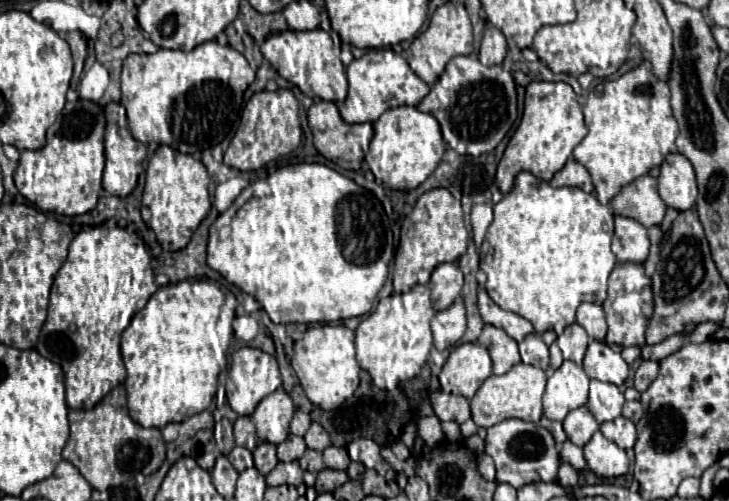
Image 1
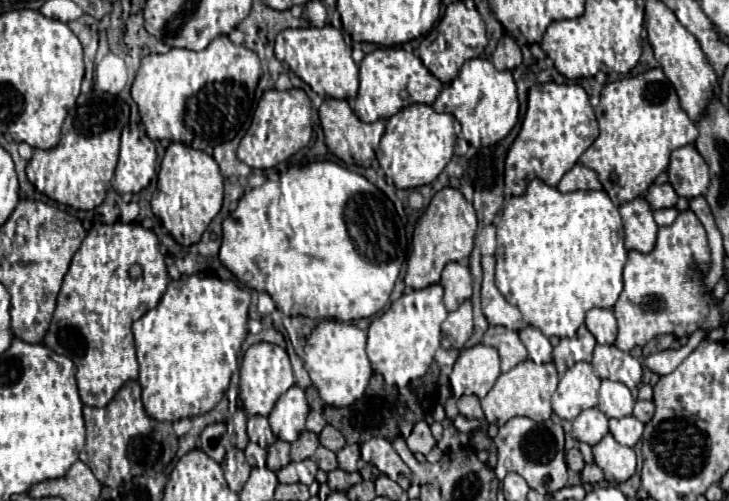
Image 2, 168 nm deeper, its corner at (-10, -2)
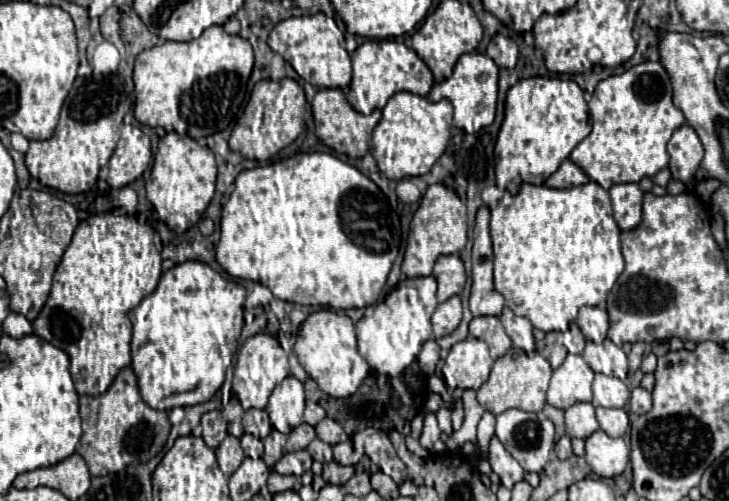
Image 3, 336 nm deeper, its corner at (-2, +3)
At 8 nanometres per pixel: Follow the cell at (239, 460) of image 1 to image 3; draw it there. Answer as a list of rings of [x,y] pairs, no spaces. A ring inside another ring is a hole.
[[[244,434],[240,438],[241,447],[247,457],[258,459],[264,452],[264,444],[261,439],[249,434]]]

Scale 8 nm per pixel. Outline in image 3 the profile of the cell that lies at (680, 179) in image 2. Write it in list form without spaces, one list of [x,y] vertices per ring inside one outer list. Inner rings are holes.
[[[682,125],[670,137],[668,155],[670,155],[668,169],[672,173],[672,179],[688,183],[694,177],[694,173],[700,167],[702,157],[704,157],[702,143],[690,125]]]

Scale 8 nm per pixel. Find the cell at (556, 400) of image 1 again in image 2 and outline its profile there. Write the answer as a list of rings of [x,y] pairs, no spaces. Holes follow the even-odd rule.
[[[576,362],[552,394],[552,408],[564,420],[574,420],[582,410],[598,404],[600,378],[588,362]]]

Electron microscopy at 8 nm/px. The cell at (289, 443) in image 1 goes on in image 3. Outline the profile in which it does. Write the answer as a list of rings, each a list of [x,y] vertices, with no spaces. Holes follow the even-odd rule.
[[[302,423],[302,425],[298,425],[296,429],[292,429],[292,433],[288,435],[286,451],[300,451],[300,449],[306,449],[308,443],[310,443],[314,437],[316,437],[314,427],[308,425],[308,423]]]

